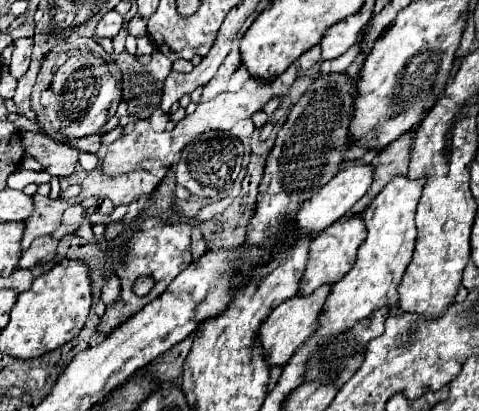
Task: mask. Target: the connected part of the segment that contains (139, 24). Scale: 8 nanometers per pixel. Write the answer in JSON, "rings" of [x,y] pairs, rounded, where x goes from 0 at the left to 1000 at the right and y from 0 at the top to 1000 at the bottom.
{"rings":[[[282,39],[282,44],[269,49],[265,78],[269,78],[269,88],[278,88],[278,92],[294,92],[294,88],[307,83],[307,54],[303,54],[294,39]]]}

